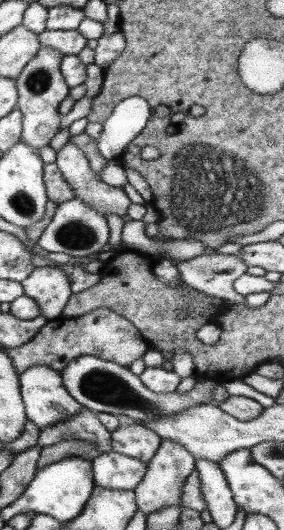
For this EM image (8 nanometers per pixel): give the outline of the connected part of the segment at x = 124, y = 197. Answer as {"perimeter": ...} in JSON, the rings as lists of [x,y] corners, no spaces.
{"perimeter":[[[68,141],[56,153],[55,163],[63,177],[73,186],[75,198],[82,199],[105,217],[108,213],[127,215],[131,200],[125,190],[122,187],[115,188],[97,177],[77,145]]]}

